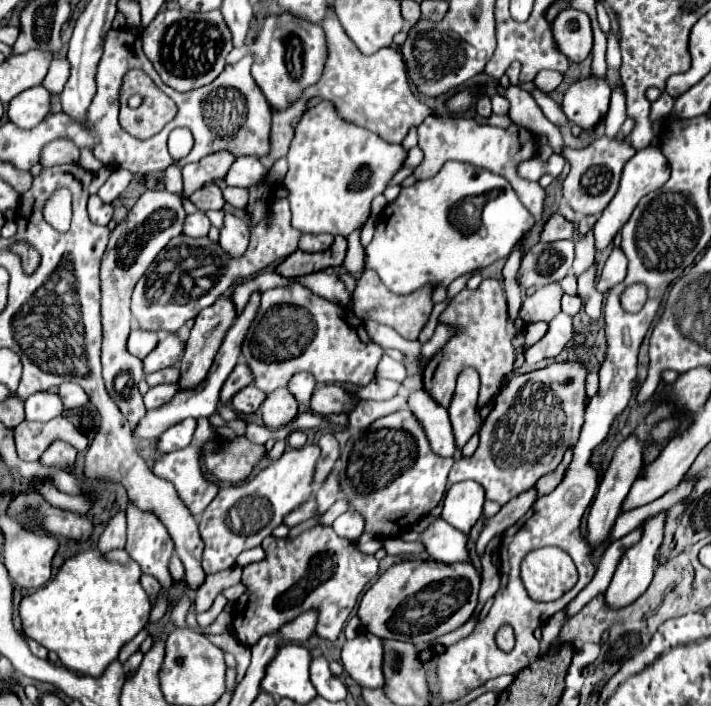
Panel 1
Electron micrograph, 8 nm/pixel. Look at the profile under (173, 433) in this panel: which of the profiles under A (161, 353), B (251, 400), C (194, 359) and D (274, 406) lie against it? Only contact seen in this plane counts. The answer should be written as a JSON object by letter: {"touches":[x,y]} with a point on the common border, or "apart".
{"A":"apart","B":"apart","C":"apart","D":"apart"}

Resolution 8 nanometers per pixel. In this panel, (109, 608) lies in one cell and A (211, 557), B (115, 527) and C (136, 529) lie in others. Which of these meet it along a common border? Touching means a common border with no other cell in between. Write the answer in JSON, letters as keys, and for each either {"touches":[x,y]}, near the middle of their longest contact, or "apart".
{"A":"apart","B":{"touches":[109,550]},"C":{"touches":[134,560]}}

